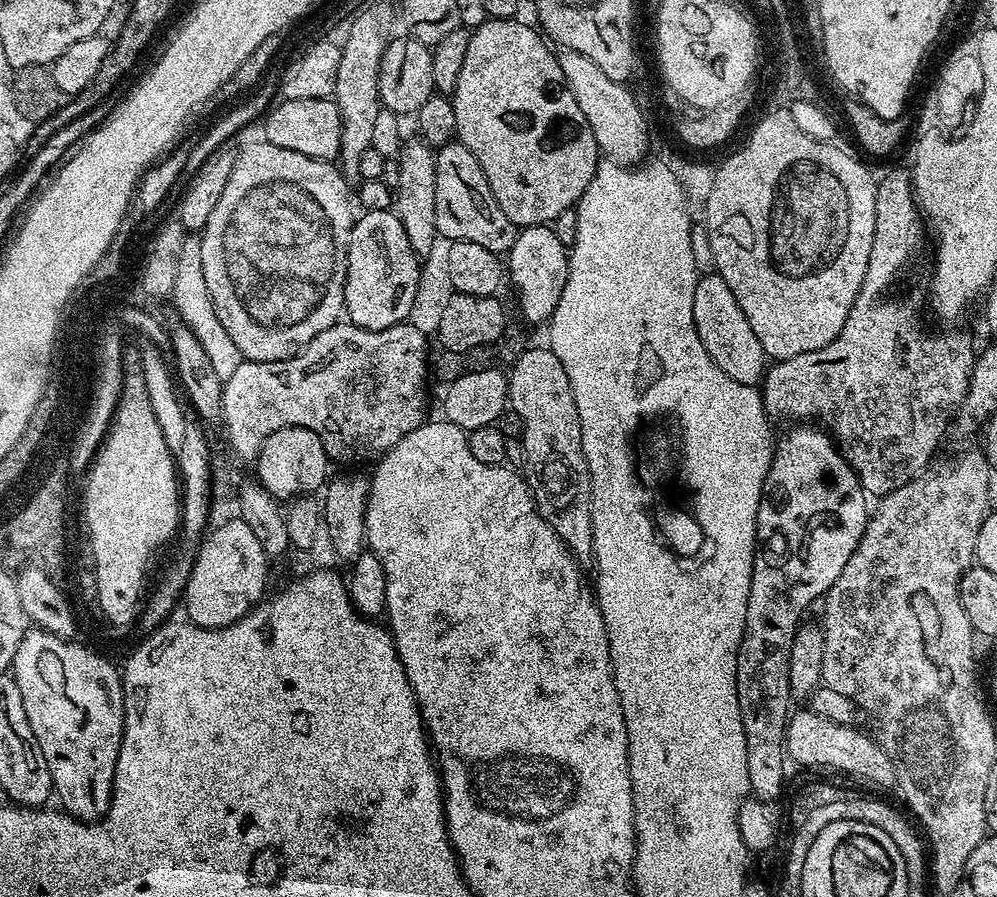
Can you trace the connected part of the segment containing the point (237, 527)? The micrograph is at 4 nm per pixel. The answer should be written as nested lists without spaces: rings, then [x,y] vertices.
[[[233,518],[233,520],[226,521],[225,524],[218,525],[211,532],[212,529],[201,539],[195,549],[195,552],[197,551],[196,560],[191,561],[190,578],[186,582],[182,597],[182,612],[184,608],[185,614],[188,615],[185,617],[199,628],[218,628],[243,616],[265,595],[264,583],[268,580],[270,557],[264,553],[262,542],[258,542],[254,530],[250,530],[250,526],[246,526],[244,520]]]

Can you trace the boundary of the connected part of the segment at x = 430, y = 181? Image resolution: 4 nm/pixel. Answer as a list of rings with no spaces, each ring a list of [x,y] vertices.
[[[419,138],[405,139],[400,146],[398,157],[398,182],[394,185],[394,211],[410,238],[414,254],[427,258],[438,241],[434,198],[436,197],[436,153],[429,144]]]

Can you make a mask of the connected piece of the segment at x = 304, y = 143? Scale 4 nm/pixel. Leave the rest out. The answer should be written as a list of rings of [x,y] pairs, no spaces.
[[[281,99],[268,108],[263,117],[263,122],[263,139],[274,146],[282,146],[282,150],[298,150],[298,154],[306,154],[315,160],[327,160],[329,162],[335,161],[340,155],[342,118],[335,99]]]

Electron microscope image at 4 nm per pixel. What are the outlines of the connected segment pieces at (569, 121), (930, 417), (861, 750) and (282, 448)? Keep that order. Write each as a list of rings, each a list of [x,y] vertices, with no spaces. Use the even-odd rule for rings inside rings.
[[[489,18],[485,24],[475,28],[470,38],[470,50],[466,50],[466,62],[462,62],[462,74],[458,74],[458,86],[450,96],[454,106],[456,136],[459,143],[466,145],[470,154],[478,158],[478,166],[482,166],[482,174],[486,174],[486,182],[490,182],[490,190],[498,206],[502,206],[502,214],[506,214],[506,218],[510,218],[510,222],[520,228],[528,228],[531,224],[551,225],[552,220],[558,218],[558,214],[562,214],[562,210],[575,208],[586,186],[590,186],[590,178],[594,178],[596,168],[602,159],[601,150],[594,138],[594,130],[590,130],[590,122],[586,122],[586,114],[578,110],[578,102],[574,102],[574,94],[570,94],[568,85],[564,83],[557,53],[551,52],[553,49],[546,43],[545,37],[531,23],[529,24],[523,24],[520,18],[506,20]]]
[[[904,171],[892,172],[889,176],[884,177],[881,175],[876,185],[876,197],[874,198],[874,246],[870,246],[870,266],[866,266],[866,278],[862,278],[862,290],[858,290],[858,298],[854,298],[854,306],[850,306],[850,314],[846,314],[846,326],[842,326],[838,338],[834,338],[834,342],[822,346],[822,350],[794,354],[794,358],[773,363],[765,371],[762,381],[764,411],[768,413],[769,417],[793,416],[796,419],[793,421],[800,422],[803,421],[800,419],[805,416],[808,419],[805,421],[819,422],[823,425],[839,441],[840,452],[846,458],[848,465],[856,471],[856,477],[860,479],[860,485],[864,488],[865,493],[872,498],[890,494],[894,490],[898,490],[898,486],[906,486],[906,482],[921,475],[924,469],[932,463],[937,455],[936,447],[939,446],[944,431],[950,428],[956,413],[960,411],[962,402],[966,398],[978,355],[977,349],[972,349],[971,338],[964,332],[927,332],[923,322],[920,321],[920,296],[916,293],[915,286],[910,281],[896,276],[896,268],[908,268],[911,264],[919,262],[920,255],[924,252],[924,228],[926,232],[926,220],[917,205],[909,173]]]
[[[797,709],[789,715],[787,734],[785,736],[785,753],[787,757],[802,766],[830,766],[836,771],[858,772],[862,776],[874,778],[882,784],[892,780],[895,768],[893,760],[869,733],[864,734],[853,725],[836,723],[826,717],[816,715],[811,709]]]
[[[305,428],[274,430],[274,434],[270,434],[270,438],[262,442],[259,452],[254,457],[254,463],[255,479],[280,502],[315,493],[315,488],[323,489],[330,476],[330,461],[318,434]]]

